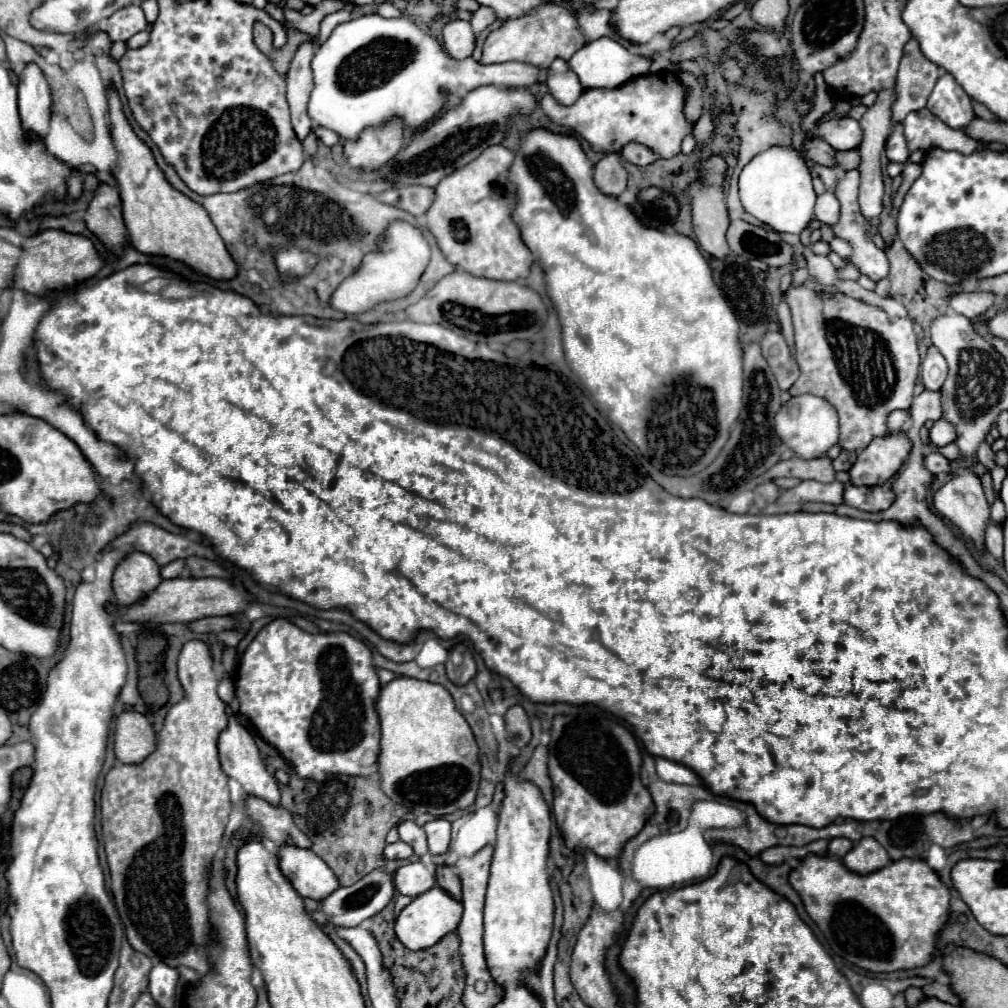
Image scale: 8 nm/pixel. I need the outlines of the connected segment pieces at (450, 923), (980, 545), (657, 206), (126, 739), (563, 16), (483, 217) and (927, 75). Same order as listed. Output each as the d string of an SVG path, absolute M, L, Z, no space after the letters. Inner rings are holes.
M432 887L430 891L418 895L410 905L406 905L396 919L396 935L408 949L426 949L436 945L444 935L456 931L462 917L462 903L452 899L442 887Z
M970 469L958 473L952 481L948 481L940 491L934 493L934 507L936 512L940 513L939 516L950 522L953 527L960 529L958 532L961 537L969 539L978 552L985 551L984 527L990 521L990 507L984 497L980 479Z
M660 187L642 189L636 197L636 203L632 203L630 209L644 227L652 227L652 229L674 227L680 213L678 199L670 191L664 191Z
M124 711L116 719L116 733L114 733L114 753L120 763L142 763L154 749L156 749L156 729L152 727L150 719L136 711Z
M542 1L538 7L534 7L526 15L518 19L504 19L498 29L490 31L484 43L484 53L480 63L520 61L538 69L548 69L550 63L558 57L568 61L582 45L584 45L584 35L580 31L576 17L568 9L556 3Z
M502 145L484 149L478 159L460 167L460 171L454 171L452 175L448 175L436 185L436 199L432 207L426 211L426 227L436 237L438 247L446 255L446 259L452 265L472 275L480 275L480 277L496 279L496 281L526 279L534 263L534 255L524 245L520 237L520 227L516 227L512 219L512 211L516 207L516 185L508 179L512 159L514 159L514 153Z
M910 39L904 47L904 57L900 61L896 77L896 101L892 105L892 123L900 123L904 115L926 107L928 95L940 77L940 67L928 61L916 39Z

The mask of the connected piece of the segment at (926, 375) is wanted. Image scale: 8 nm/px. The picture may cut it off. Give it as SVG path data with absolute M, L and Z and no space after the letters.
M934 345L928 347L928 353L922 361L922 371L920 377L926 385L928 391L940 391L940 387L944 385L948 375L948 365L944 361L944 357L938 353L938 349Z

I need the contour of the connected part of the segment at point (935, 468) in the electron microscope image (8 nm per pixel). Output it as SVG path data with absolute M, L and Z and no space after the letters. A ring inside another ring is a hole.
M928 453L926 455L926 467L932 471L932 473L950 473L952 467L950 467L950 459L946 459L944 455L940 453Z

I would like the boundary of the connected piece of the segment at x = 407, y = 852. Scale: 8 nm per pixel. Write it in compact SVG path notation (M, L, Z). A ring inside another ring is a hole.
M396 841L396 843L384 847L382 857L384 859L408 859L408 857L412 857L412 847L402 841Z

